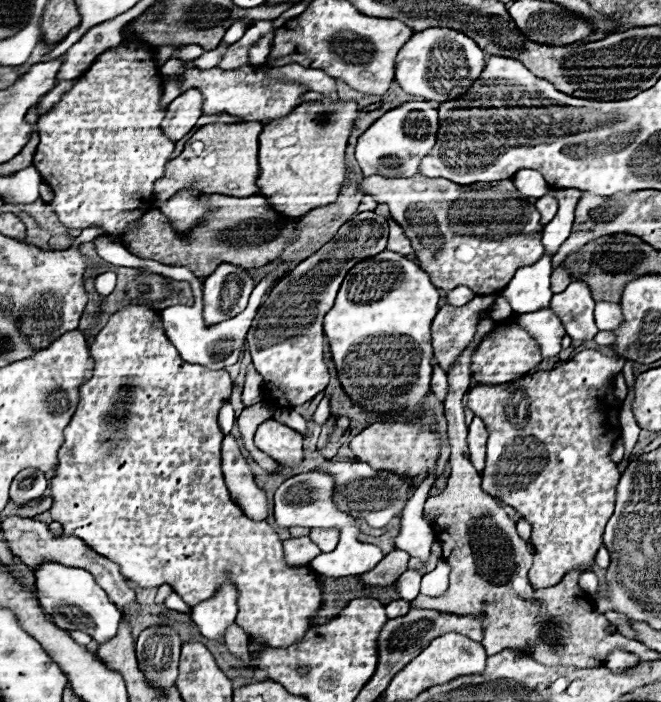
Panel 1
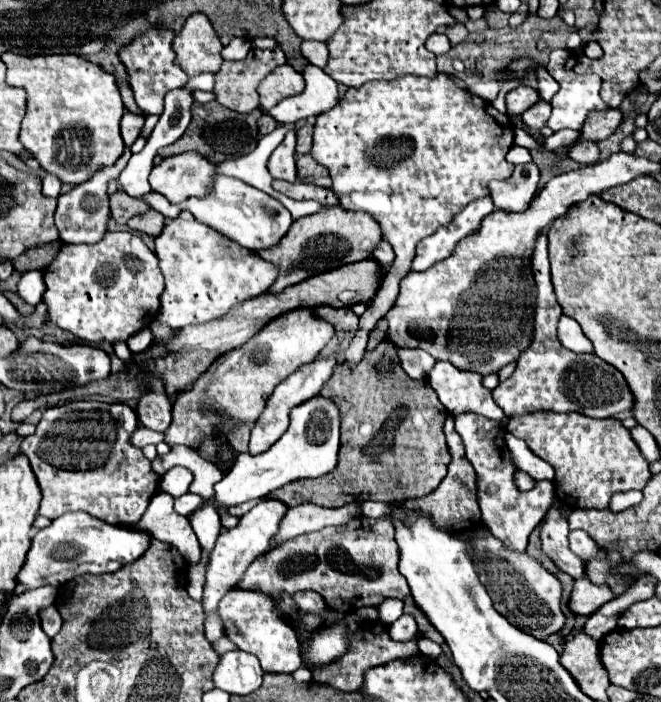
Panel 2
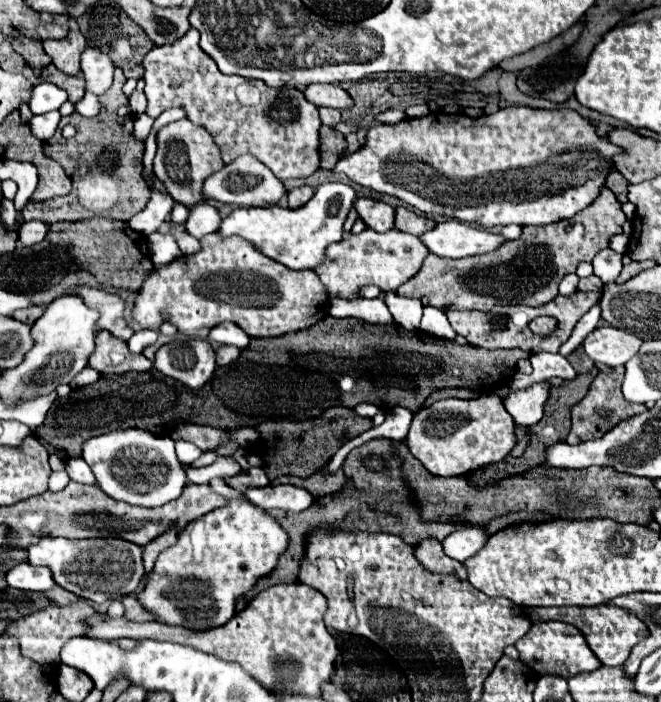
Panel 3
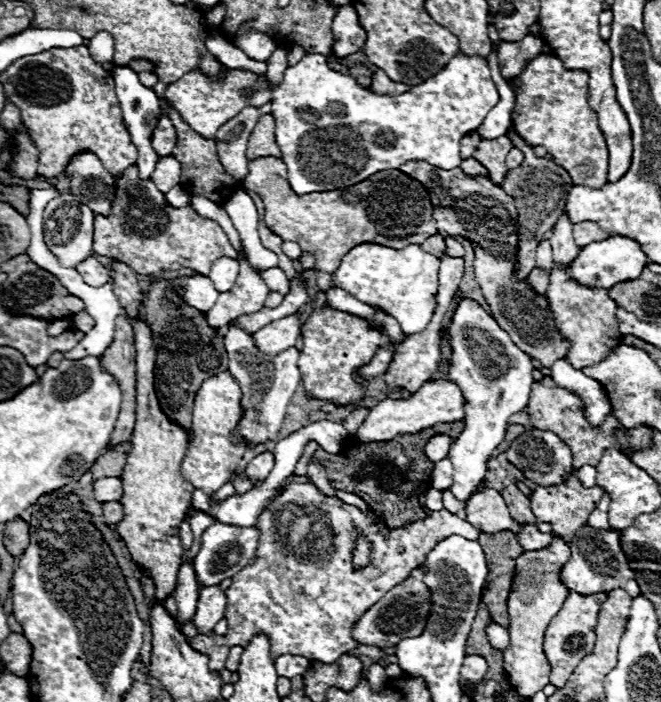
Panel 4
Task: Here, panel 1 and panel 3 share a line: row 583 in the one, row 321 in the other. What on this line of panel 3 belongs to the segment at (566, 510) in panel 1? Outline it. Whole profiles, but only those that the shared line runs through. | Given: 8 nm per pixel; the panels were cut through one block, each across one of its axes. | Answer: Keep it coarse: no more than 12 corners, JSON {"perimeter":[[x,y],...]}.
{"perimeter":[[538,316],[530,330],[542,338],[554,334],[556,318]]}

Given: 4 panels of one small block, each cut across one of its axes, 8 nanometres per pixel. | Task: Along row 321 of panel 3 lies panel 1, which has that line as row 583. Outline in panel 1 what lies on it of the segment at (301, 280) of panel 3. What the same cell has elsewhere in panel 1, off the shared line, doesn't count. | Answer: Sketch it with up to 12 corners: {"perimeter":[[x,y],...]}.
{"perimeter":[[122,304],[52,520],[140,588],[298,644],[318,574],[230,500],[226,370]]}

